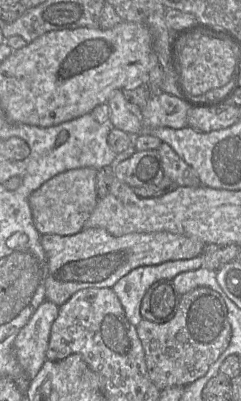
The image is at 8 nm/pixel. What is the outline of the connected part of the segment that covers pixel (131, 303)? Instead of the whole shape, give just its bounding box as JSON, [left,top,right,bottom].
[112,255,203,326]

